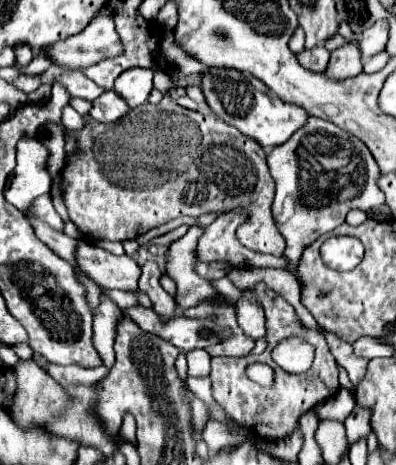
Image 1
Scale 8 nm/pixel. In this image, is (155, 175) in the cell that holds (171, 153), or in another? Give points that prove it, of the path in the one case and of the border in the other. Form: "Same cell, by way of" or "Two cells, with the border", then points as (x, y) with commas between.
Same cell, by way of (156, 162)

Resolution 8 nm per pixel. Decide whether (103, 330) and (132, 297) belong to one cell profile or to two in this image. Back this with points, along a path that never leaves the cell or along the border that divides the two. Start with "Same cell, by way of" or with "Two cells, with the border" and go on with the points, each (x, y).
Two cells, with the border (101, 290), (102, 294), (108, 300), (112, 300), (120, 309), (120, 312), (124, 314)

